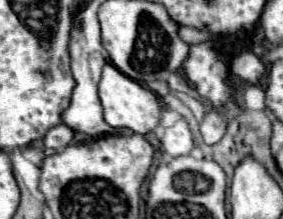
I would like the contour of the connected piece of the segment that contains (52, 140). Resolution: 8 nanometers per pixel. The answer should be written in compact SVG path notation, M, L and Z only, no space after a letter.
M60 123L60 125L56 125L54 129L50 129L50 131L46 133L44 145L46 145L46 147L52 147L52 149L58 149L58 147L70 145L72 139L74 139L74 129L70 129L68 125Z

